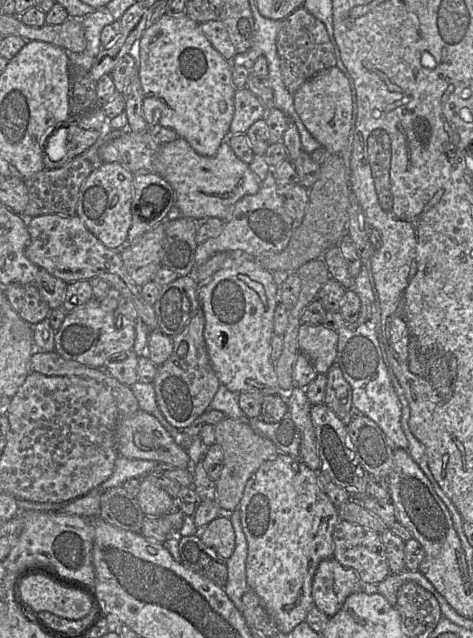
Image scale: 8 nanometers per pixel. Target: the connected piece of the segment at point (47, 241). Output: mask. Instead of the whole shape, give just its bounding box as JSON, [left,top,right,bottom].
[25,215,159,331]

